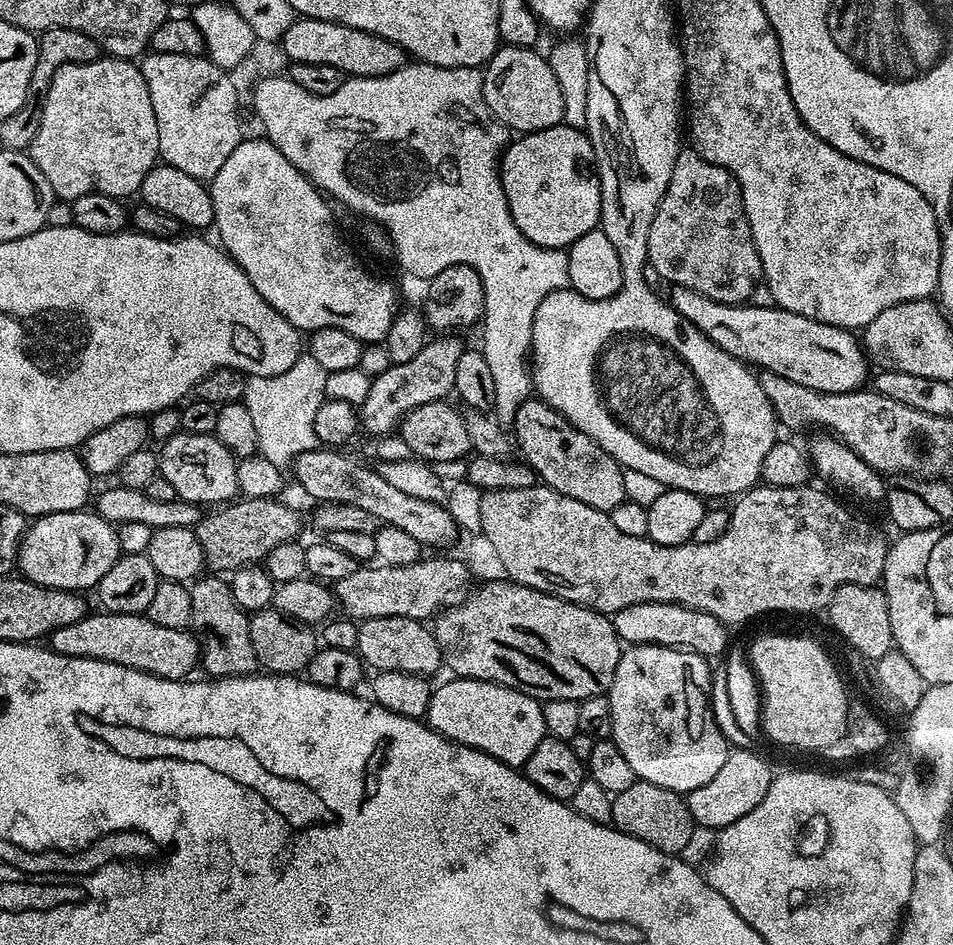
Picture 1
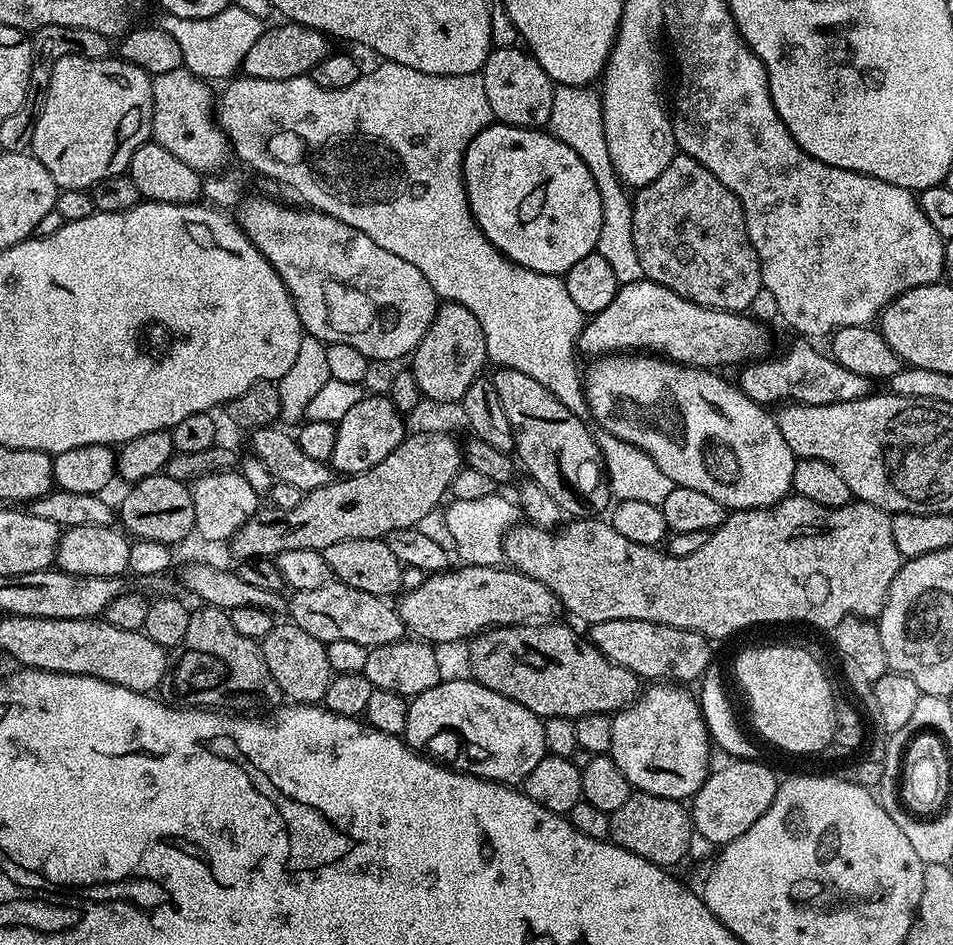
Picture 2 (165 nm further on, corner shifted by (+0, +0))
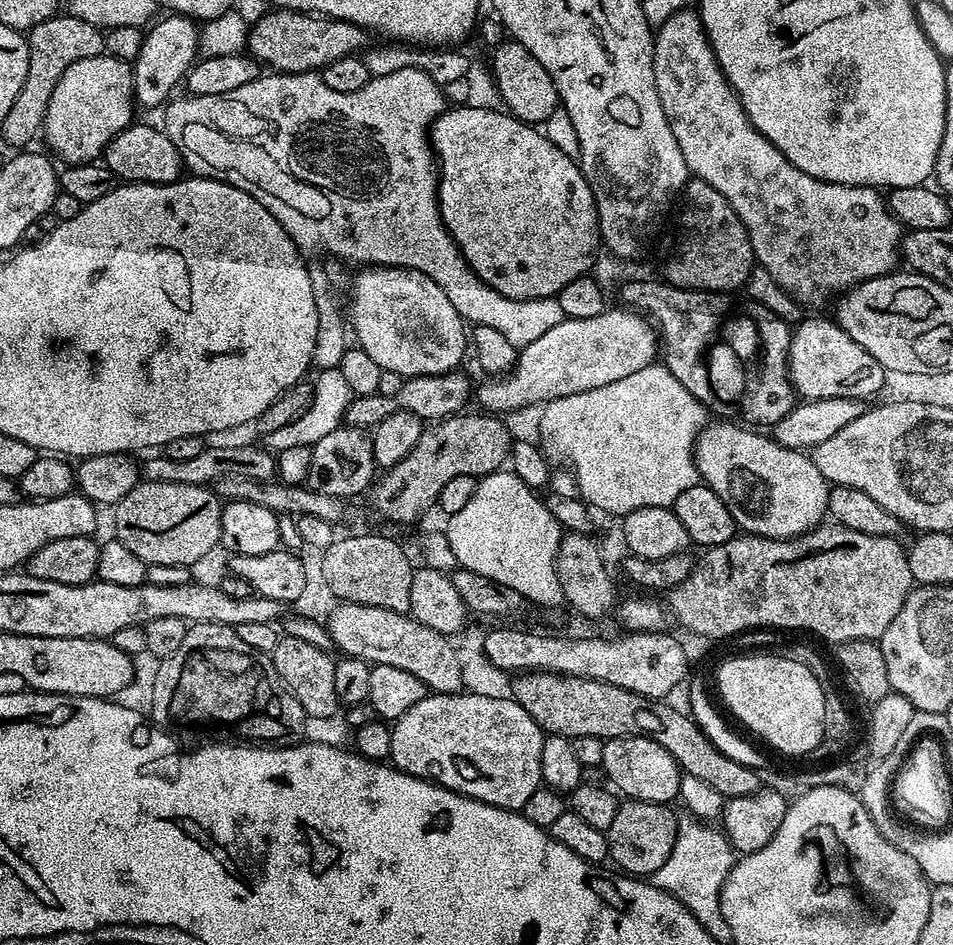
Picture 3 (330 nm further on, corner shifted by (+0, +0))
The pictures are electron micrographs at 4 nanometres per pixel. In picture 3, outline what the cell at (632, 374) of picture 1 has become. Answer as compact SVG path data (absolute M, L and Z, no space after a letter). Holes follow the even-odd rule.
M740 422L705 423L696 438L694 455L700 479L726 502L730 514L734 514L737 529L753 536L765 536L775 540L788 540L791 536L801 536L817 527L825 519L828 510L830 485L822 470L814 466L811 455L803 451L777 444L771 435L753 430Z

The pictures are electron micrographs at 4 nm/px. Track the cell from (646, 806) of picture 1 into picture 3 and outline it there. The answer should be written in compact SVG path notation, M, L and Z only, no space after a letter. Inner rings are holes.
M625 799L606 834L611 863L616 863L613 865L629 876L651 877L652 873L658 870L658 866L662 866L662 862L670 858L670 850L674 850L678 816L675 816L672 810L666 804Z

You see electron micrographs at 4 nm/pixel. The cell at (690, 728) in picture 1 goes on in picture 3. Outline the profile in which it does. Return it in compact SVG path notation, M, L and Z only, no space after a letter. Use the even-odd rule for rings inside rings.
M614 736L604 741L603 768L611 787L625 797L666 805L671 805L679 797L682 773L678 762L649 736Z

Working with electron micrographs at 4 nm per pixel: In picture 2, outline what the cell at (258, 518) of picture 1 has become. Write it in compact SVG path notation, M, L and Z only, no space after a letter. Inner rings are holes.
M416 432L405 436L404 441L372 469L356 475L333 479L325 488L307 493L294 510L271 506L261 507L232 536L230 547L237 561L275 558L286 550L321 551L334 542L347 540L379 540L403 528L423 525L423 520L441 507L440 499L449 495L452 480L462 467L462 444L444 432Z

